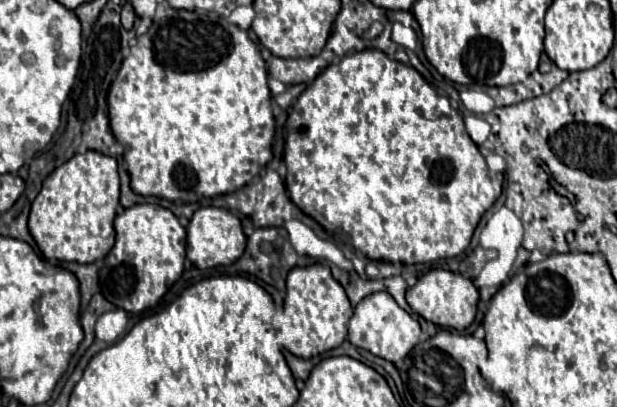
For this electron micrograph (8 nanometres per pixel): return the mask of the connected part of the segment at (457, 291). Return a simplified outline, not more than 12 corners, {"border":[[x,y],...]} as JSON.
{"border":[[450,270],[426,272],[406,302],[436,326],[474,322],[478,288]]}

